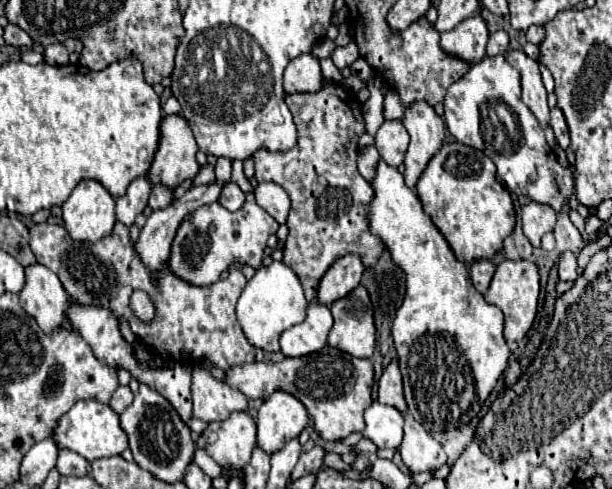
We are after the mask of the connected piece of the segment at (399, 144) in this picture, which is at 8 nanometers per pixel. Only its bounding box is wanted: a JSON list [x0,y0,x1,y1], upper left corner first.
[376,120,410,166]

